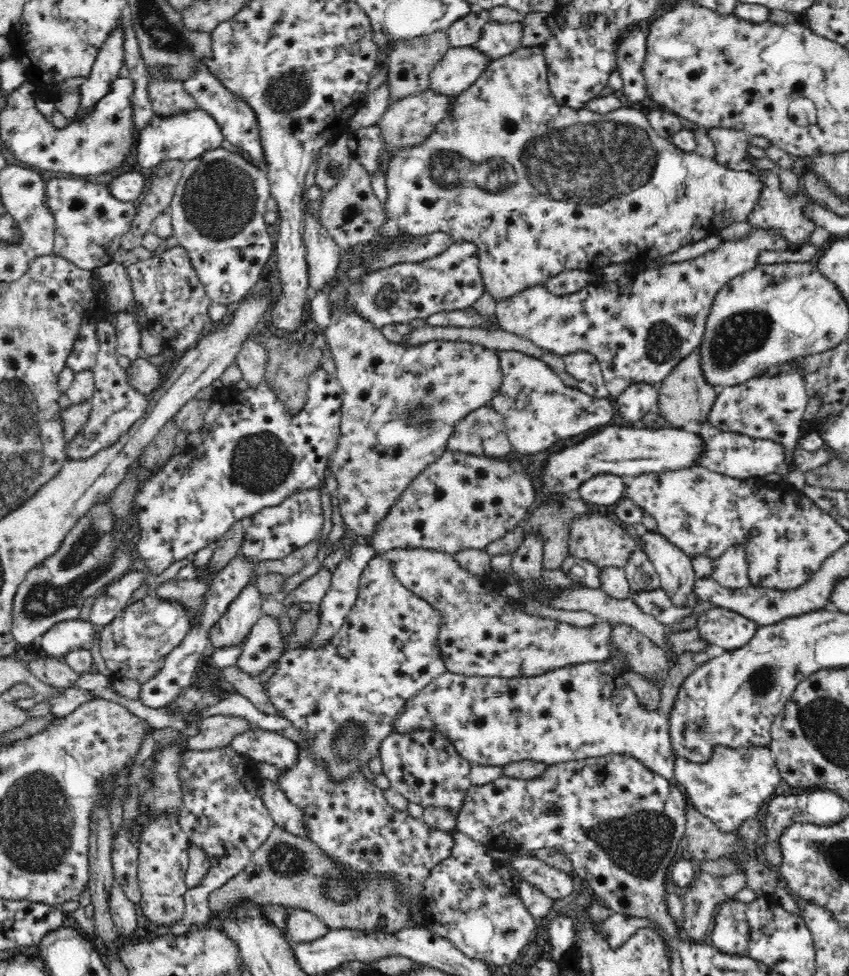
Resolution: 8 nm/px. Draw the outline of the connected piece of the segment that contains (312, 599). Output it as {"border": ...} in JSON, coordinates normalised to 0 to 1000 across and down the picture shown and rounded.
{"border":[[[380,581],[370,590],[358,594],[338,613],[331,615],[337,622],[352,620],[356,617],[376,619],[390,600],[392,586]]]}

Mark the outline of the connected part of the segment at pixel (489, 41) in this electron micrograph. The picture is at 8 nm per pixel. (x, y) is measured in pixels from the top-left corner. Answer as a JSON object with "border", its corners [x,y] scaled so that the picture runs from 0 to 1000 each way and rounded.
{"border":[[[575,23],[568,31],[563,43],[557,45],[570,55],[582,60],[596,57],[612,47],[615,26],[612,24]]]}

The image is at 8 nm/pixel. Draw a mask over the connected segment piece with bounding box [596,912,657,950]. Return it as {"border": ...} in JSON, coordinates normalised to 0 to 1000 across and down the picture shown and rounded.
{"border":[[[721,934],[711,945],[702,948],[708,953],[710,959],[713,959],[713,962],[718,966],[718,969],[726,973],[726,971],[730,971],[751,951],[770,952],[774,946],[768,941],[743,940]]]}

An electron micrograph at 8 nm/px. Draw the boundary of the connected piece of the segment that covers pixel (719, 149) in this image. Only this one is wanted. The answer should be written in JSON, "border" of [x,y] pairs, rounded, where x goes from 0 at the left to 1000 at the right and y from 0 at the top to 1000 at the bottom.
{"border":[[[839,131],[832,133],[833,139],[841,144],[843,162],[848,169],[865,175],[889,176],[881,160],[881,139],[879,135],[862,131]]]}

